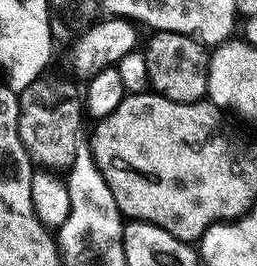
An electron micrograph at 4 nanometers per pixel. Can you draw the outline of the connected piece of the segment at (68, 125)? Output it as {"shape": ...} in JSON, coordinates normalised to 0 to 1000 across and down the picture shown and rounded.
{"shape":[[[249,297],[191,312],[144,305],[74,346],[78,451],[70,500],[101,575],[144,632],[206,650],[276,632],[311,568],[311,432],[319,436],[319,342]]]}

